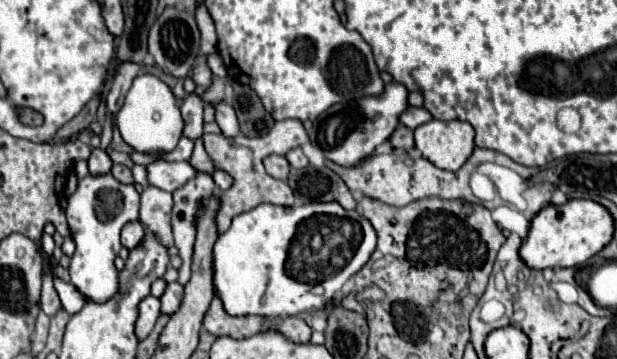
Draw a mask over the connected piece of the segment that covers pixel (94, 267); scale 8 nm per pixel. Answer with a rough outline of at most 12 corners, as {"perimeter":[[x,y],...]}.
{"perimeter":[[86,175],[68,197],[72,285],[104,303],[116,293],[120,229],[140,193]]}

